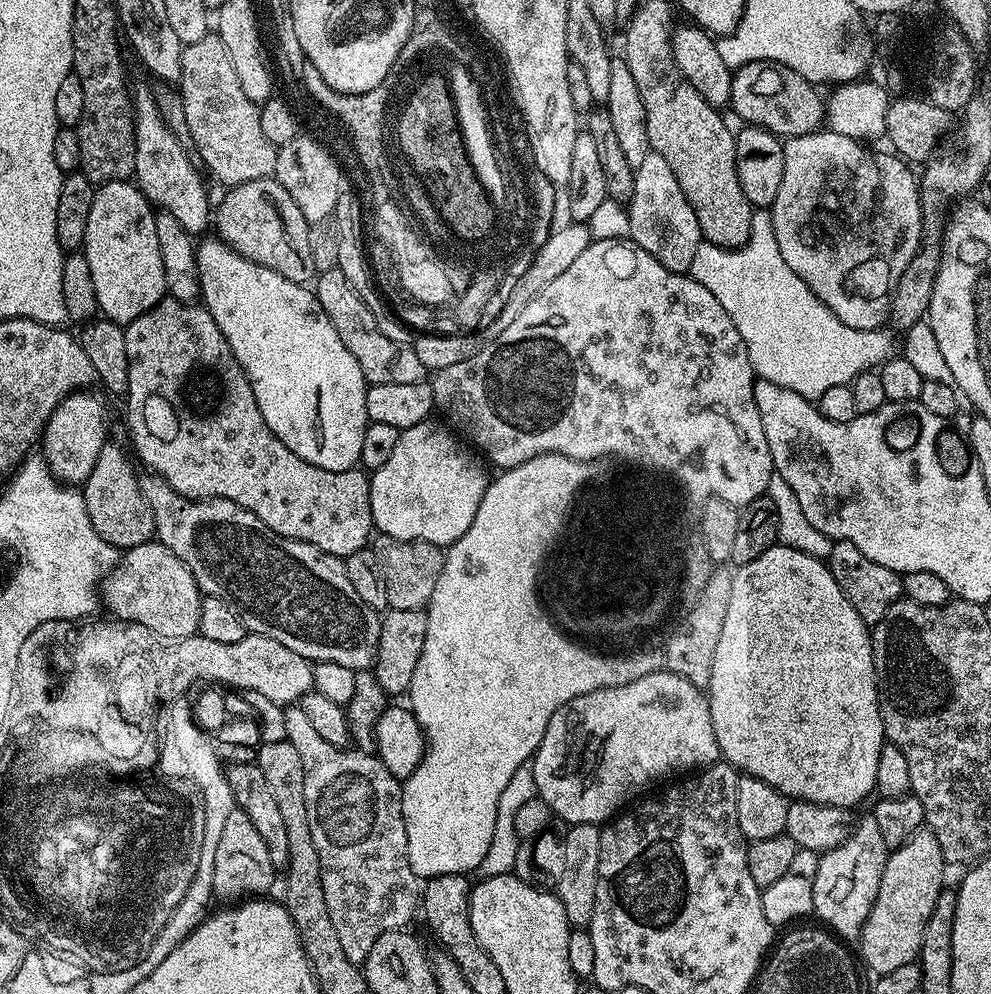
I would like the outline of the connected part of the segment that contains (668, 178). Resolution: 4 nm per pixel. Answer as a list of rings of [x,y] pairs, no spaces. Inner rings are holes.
[[[651,151],[642,166],[634,171],[634,190],[626,208],[628,236],[642,246],[642,250],[658,258],[658,262],[662,262],[662,266],[671,272],[687,273],[694,262],[694,250],[698,250],[702,237],[698,218],[694,218],[694,210],[686,202],[686,194],[682,194],[682,186],[678,186],[674,170],[670,170],[662,154]]]

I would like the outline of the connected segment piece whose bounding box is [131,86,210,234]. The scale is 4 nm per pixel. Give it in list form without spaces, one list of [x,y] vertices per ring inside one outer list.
[[[140,86],[133,89],[131,98],[132,129],[136,139],[134,173],[136,187],[157,209],[174,214],[182,230],[193,234],[206,231],[210,228],[210,204],[208,208],[208,192],[204,189],[203,178],[200,177],[201,169],[197,167],[193,157],[184,149],[182,142],[178,142],[178,138],[164,121],[157,95],[154,92],[152,94],[150,89]]]

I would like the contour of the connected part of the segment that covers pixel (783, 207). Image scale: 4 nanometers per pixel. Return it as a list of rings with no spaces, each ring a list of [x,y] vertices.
[[[817,130],[805,136],[789,136],[783,141],[784,169],[782,170],[782,187],[778,189],[778,198],[774,198],[770,215],[774,226],[774,238],[778,238],[778,250],[782,250],[782,258],[810,290],[838,316],[846,326],[857,328],[860,331],[874,331],[879,329],[890,316],[890,300],[896,291],[896,284],[902,278],[906,266],[920,249],[920,238],[924,235],[924,215],[920,209],[920,186],[917,177],[907,163],[895,154],[887,156],[884,152],[871,152],[871,147],[865,146],[854,138],[846,138],[842,134],[831,130]]]

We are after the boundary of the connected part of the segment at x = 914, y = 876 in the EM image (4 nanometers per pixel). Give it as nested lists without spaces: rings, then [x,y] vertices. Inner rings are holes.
[[[927,826],[906,838],[902,846],[889,851],[878,898],[874,898],[874,906],[858,937],[860,956],[872,974],[885,976],[890,970],[898,970],[898,966],[911,964],[919,957],[926,922],[930,922],[930,914],[934,914],[938,894],[946,888],[944,871],[942,846],[938,846],[938,838],[934,838]]]

